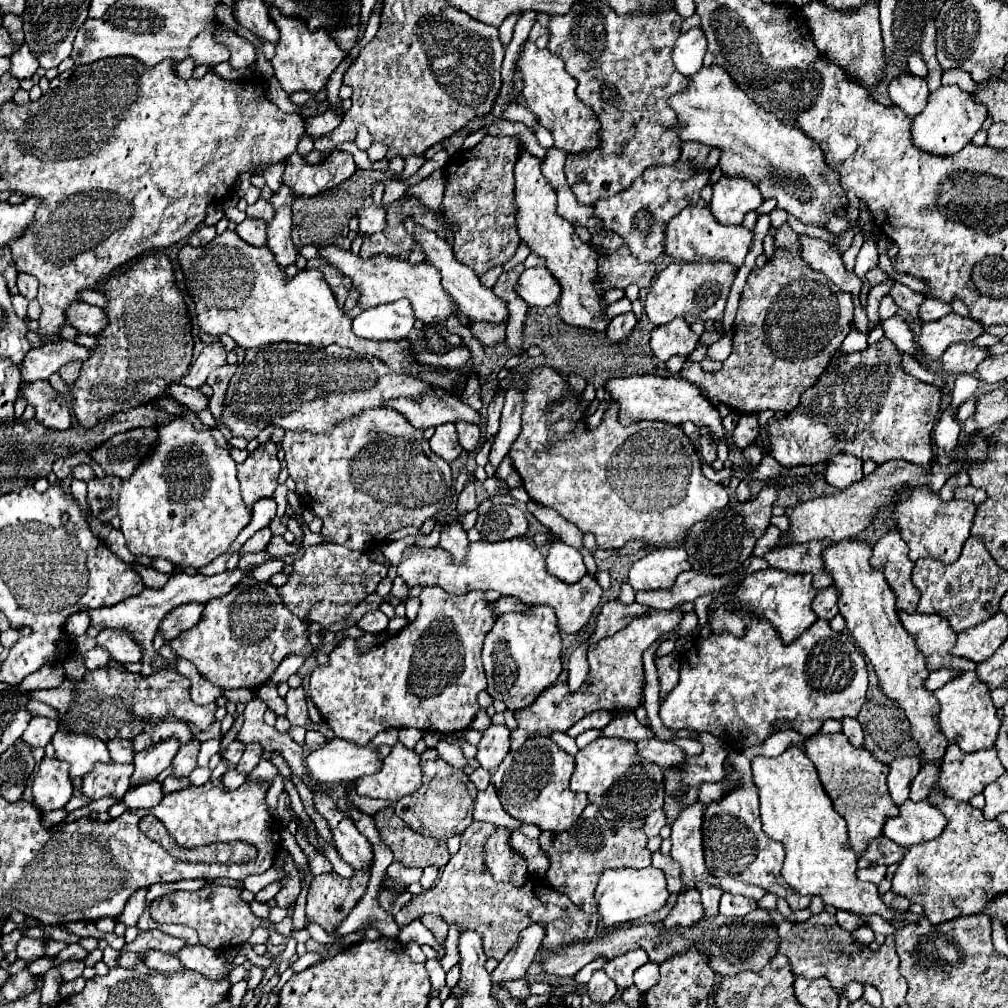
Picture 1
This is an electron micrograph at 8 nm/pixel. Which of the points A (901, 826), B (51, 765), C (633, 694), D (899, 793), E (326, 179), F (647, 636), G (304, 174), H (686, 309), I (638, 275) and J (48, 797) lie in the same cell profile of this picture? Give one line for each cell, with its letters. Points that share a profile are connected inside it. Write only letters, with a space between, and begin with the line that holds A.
A
B J
C F
D
E G
H
I

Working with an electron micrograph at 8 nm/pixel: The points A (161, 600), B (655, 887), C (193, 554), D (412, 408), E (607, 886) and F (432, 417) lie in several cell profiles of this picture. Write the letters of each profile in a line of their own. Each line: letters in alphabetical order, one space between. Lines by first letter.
A
B E
C
D F

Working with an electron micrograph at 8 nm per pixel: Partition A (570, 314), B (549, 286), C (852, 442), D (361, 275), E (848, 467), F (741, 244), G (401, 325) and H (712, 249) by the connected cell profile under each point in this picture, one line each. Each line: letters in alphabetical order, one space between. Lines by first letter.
A
B
C
D
E
F H
G

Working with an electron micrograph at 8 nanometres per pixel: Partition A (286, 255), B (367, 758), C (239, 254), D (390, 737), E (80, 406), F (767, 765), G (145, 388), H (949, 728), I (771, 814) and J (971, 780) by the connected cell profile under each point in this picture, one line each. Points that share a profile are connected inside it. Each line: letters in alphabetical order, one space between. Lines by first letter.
A
B
C
D
E G
F I
H
J

